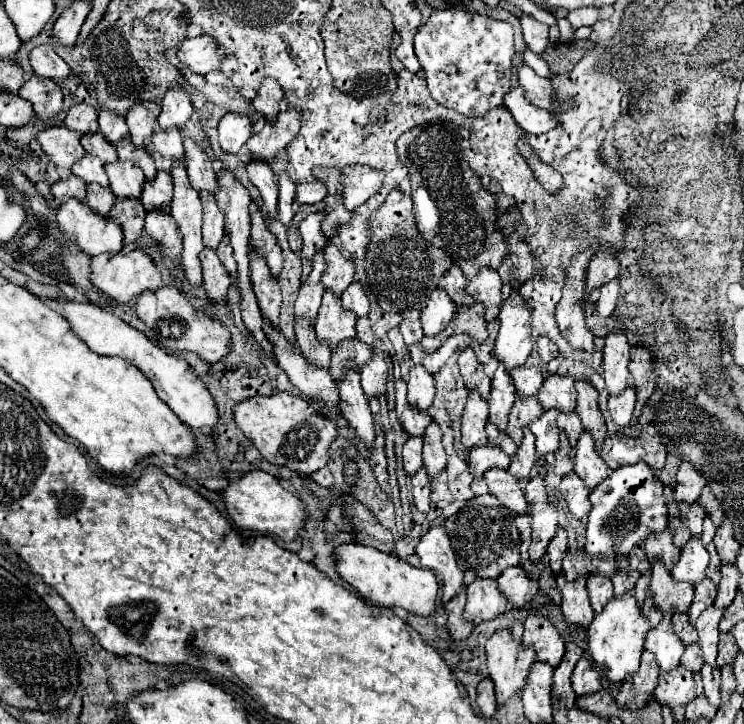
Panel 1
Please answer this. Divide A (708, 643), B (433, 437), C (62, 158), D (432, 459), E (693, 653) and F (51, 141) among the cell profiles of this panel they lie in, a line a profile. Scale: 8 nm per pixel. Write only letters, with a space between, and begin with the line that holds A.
A
B D
C F
E

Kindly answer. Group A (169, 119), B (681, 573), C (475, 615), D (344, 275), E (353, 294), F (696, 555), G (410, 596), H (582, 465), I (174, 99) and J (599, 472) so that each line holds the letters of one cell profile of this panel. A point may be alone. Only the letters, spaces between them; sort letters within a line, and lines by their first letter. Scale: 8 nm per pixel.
A I
B F
C
D
E
G
H J

